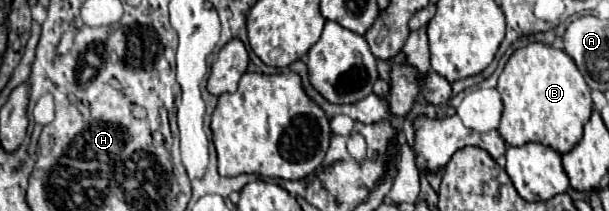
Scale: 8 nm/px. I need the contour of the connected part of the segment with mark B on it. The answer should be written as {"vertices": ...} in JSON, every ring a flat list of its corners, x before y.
{"vertices":[[537,41,513,51,499,75,497,91,503,99,501,137,509,145,535,141,549,145,559,153,567,153,583,137,583,127,593,111,591,89,575,61,563,49]]}

